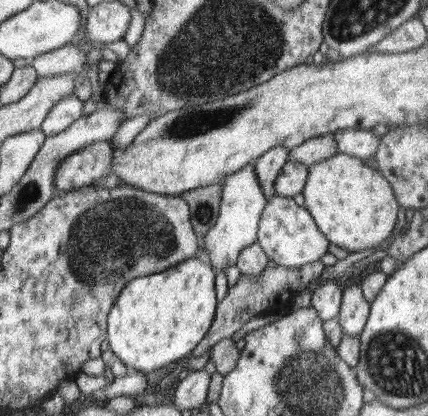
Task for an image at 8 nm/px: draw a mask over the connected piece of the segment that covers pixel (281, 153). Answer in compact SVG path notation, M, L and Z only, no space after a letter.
M280 145L280 147L273 147L273 149L270 149L255 161L256 174L260 185L262 185L262 193L264 193L266 200L269 201L276 194L274 183L280 170L282 170L282 166L288 159L290 159L289 149L286 149L284 145Z

